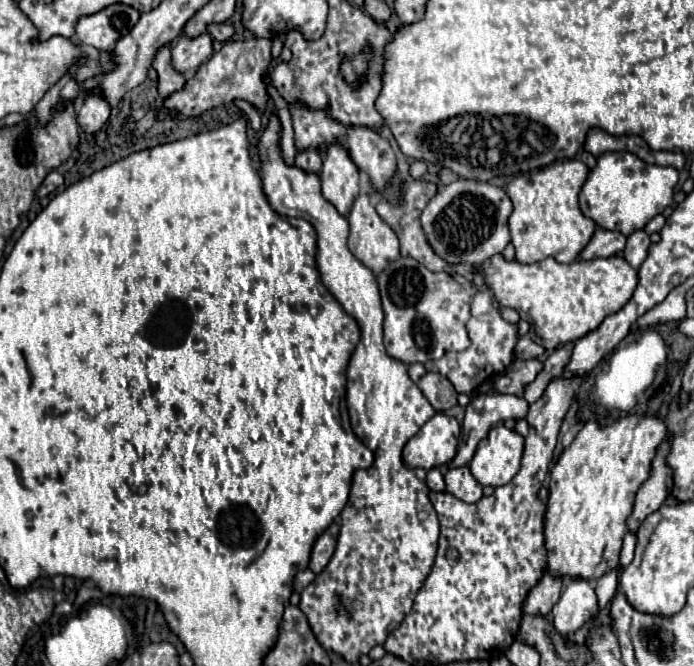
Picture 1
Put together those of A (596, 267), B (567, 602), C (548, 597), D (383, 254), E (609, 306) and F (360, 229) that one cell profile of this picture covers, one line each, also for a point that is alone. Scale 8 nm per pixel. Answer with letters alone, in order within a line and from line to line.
A E
B
C
D F

